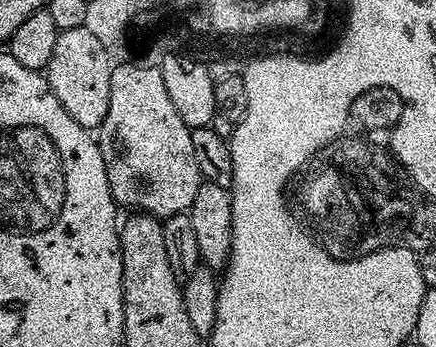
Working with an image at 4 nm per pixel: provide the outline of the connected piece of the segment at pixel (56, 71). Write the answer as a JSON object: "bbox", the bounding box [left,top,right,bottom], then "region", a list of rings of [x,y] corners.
{"bbox":[44,28,112,131],"region":[[[85,28],[61,30],[56,39],[56,47],[52,51],[52,59],[47,63],[44,76],[50,84],[50,92],[56,95],[60,107],[80,123],[88,131],[97,130],[108,115],[108,99],[112,91],[112,53]]]}

